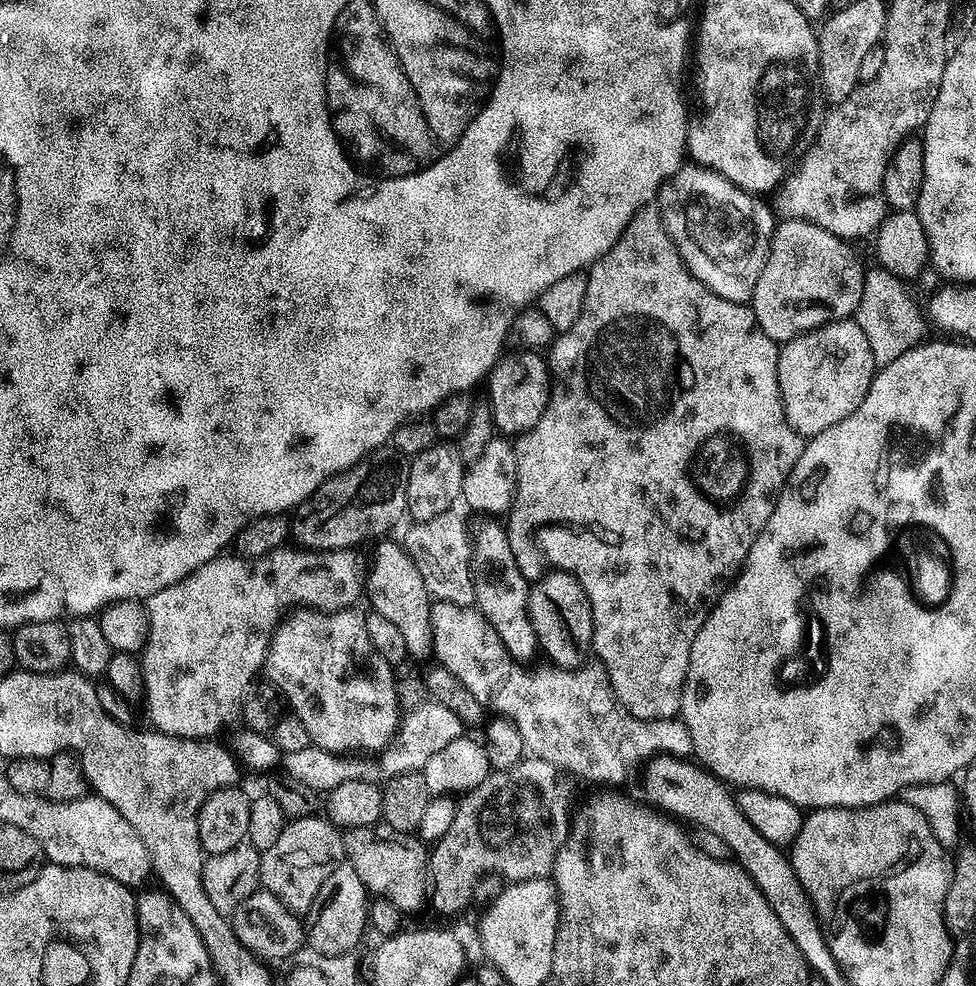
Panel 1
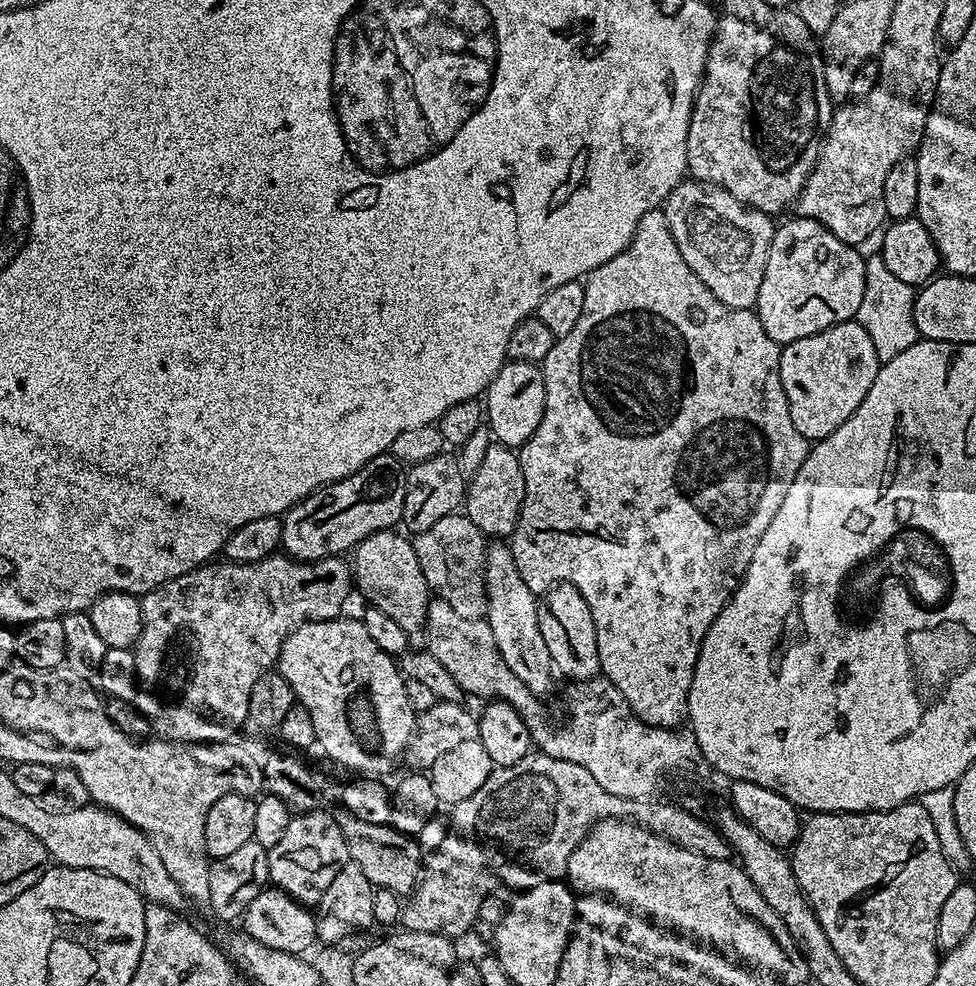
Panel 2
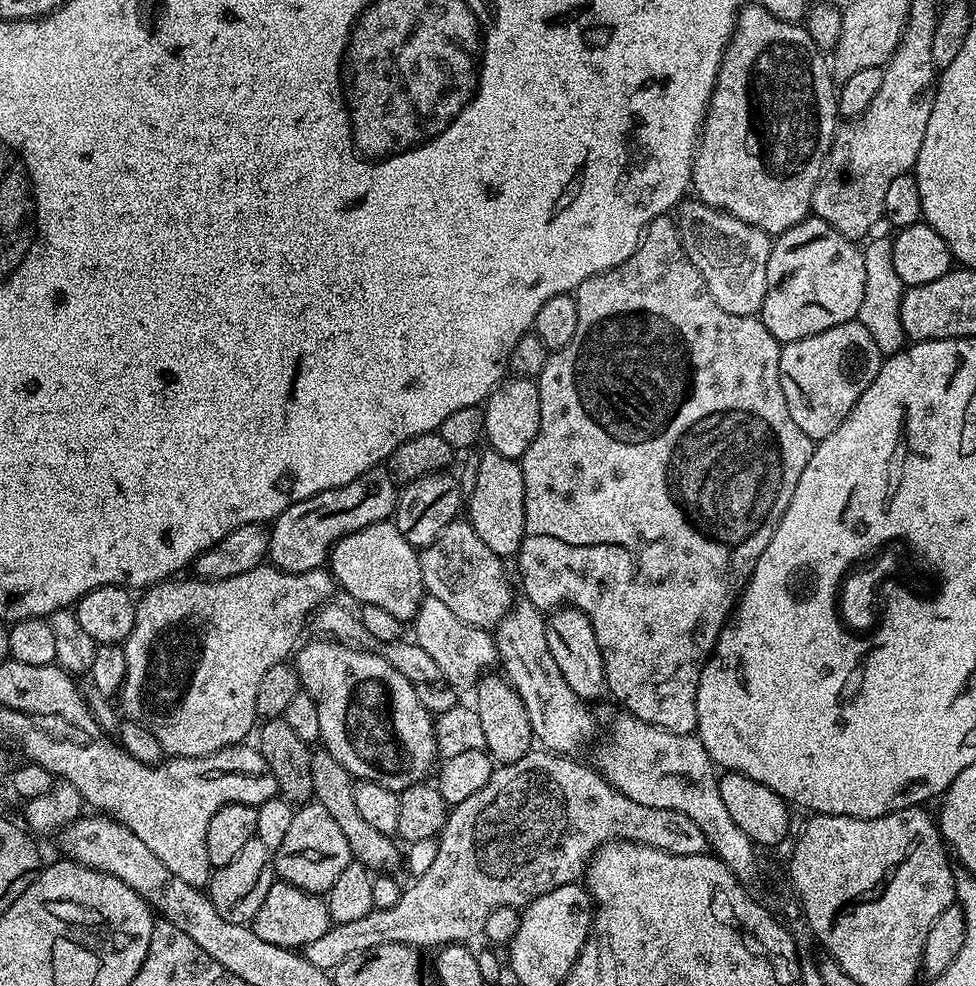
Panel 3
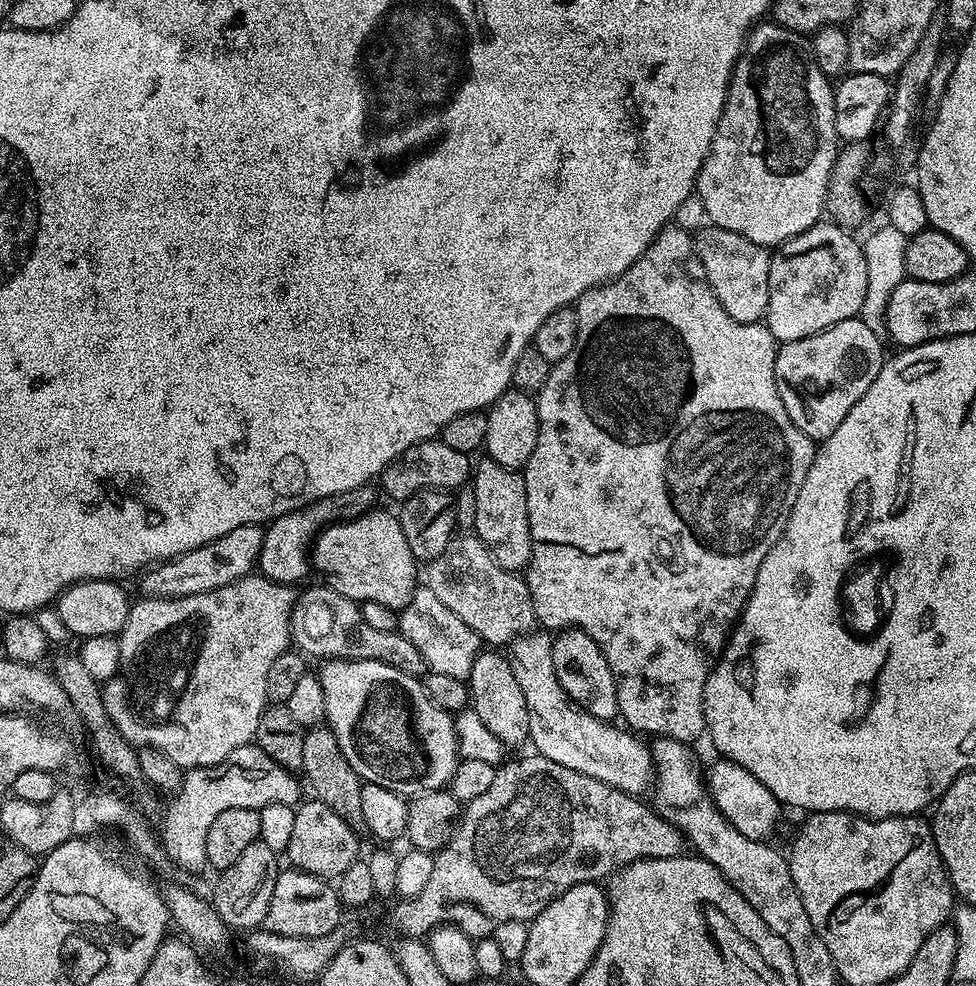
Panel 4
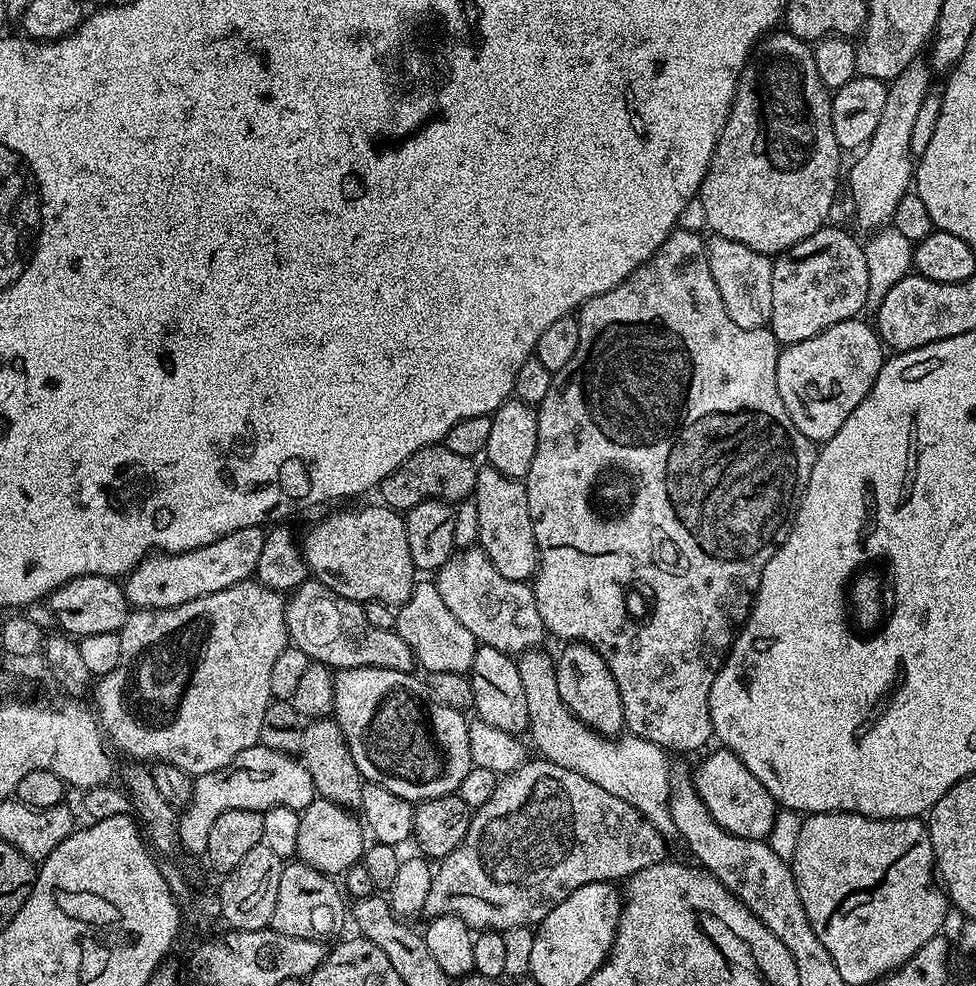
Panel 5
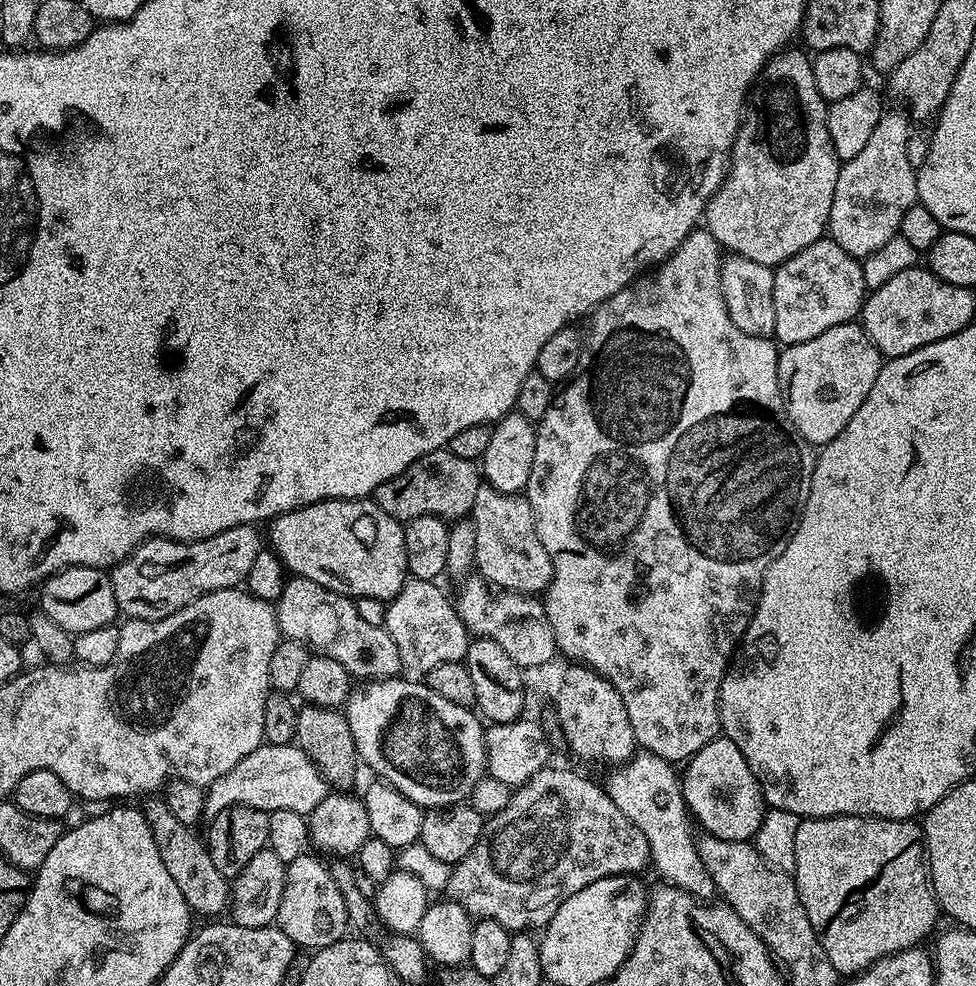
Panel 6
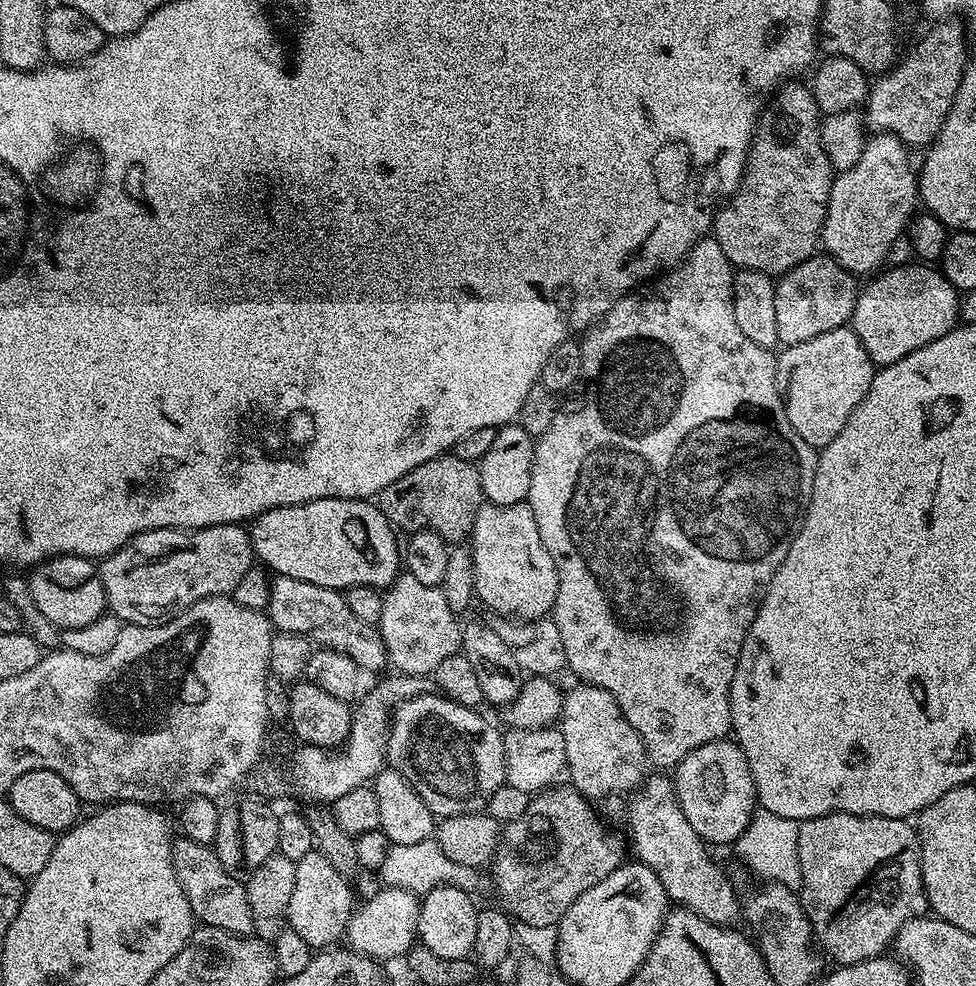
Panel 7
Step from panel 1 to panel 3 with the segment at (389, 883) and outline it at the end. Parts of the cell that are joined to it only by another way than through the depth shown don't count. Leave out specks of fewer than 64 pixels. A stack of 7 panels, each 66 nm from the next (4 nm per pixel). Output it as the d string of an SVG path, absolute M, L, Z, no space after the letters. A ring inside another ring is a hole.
M326 750L313 751L312 777L315 803L326 806L326 811L332 815L334 822L338 822L346 842L350 842L355 863L363 864L369 870L392 870L396 864L397 841L392 836L382 834L382 830L374 830L374 826L370 826L370 822L366 822L366 818L358 814L358 806L354 806L354 777L344 769L342 762L338 762Z

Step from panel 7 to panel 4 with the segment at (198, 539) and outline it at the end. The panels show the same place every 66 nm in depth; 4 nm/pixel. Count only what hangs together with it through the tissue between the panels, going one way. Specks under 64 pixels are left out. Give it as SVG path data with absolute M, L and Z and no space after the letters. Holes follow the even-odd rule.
M259 524L238 526L238 530L230 530L230 534L206 546L198 546L198 550L190 550L175 560L165 560L163 564L155 565L143 573L145 593L148 596L204 594L241 580L259 565L264 534L265 529Z

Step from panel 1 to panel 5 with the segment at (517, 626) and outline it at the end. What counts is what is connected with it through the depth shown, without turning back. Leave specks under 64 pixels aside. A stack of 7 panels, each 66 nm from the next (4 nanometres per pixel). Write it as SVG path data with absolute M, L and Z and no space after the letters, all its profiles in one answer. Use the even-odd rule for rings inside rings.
M529 650L519 653L516 660L518 675L522 677L522 690L526 690L526 710L528 711L528 732L536 743L536 748L543 759L554 762L566 770L574 770L574 774L582 774L582 778L590 778L594 786L602 786L606 794L614 794L614 798L622 798L622 802L630 802L665 838L675 833L676 826L672 821L672 811L668 809L668 798L672 794L673 769L668 769L669 757L665 749L654 742L644 740L640 736L631 734L621 735L619 738L609 738L588 728L562 702L562 694L558 694L556 681L556 666L553 657L547 656L544 650Z

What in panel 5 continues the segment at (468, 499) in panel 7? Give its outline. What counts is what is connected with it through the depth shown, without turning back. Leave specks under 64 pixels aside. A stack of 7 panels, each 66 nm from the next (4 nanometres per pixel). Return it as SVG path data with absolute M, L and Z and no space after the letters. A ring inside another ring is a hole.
M443 443L432 444L429 448L418 450L398 466L385 480L378 486L378 493L387 507L401 513L407 513L408 509L418 506L418 502L423 500L447 500L449 502L461 502L471 497L476 490L476 469L477 461L470 456L453 454L451 450L446 450Z

